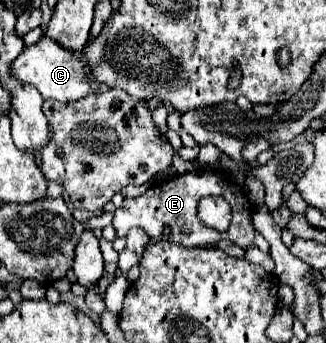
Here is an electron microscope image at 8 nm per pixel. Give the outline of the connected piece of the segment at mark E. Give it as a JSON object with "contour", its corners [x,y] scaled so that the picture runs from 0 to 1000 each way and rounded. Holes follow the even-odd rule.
{"contour":[[[632,490],[613,501],[528,513],[503,531],[454,548],[423,577],[387,577],[380,601],[350,618],[344,659],[356,665],[362,688],[387,688],[405,659],[429,659],[454,676],[460,694],[497,694],[503,671],[515,671],[515,694],[528,706],[558,711],[558,717],[583,717],[583,723],[589,717],[632,717],[632,711],[656,717],[656,711],[669,711],[669,700],[712,700],[718,711],[730,711],[736,723],[755,729],[755,723],[779,717],[779,665],[773,665],[767,630],[773,630],[773,595],[761,589],[742,542],[693,513],[675,513],[669,496]],[[626,571],[681,571],[706,595],[712,647],[706,647],[706,665],[693,671],[693,682],[675,682],[669,671],[638,665],[607,641],[607,583]]]}

